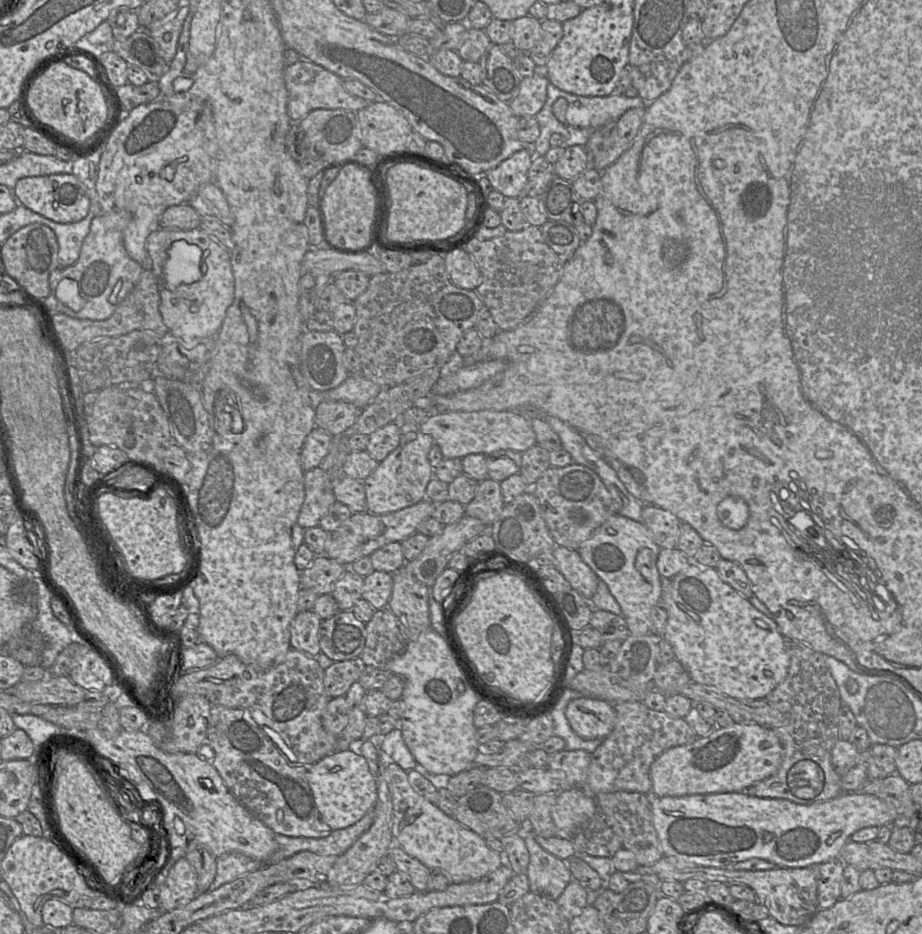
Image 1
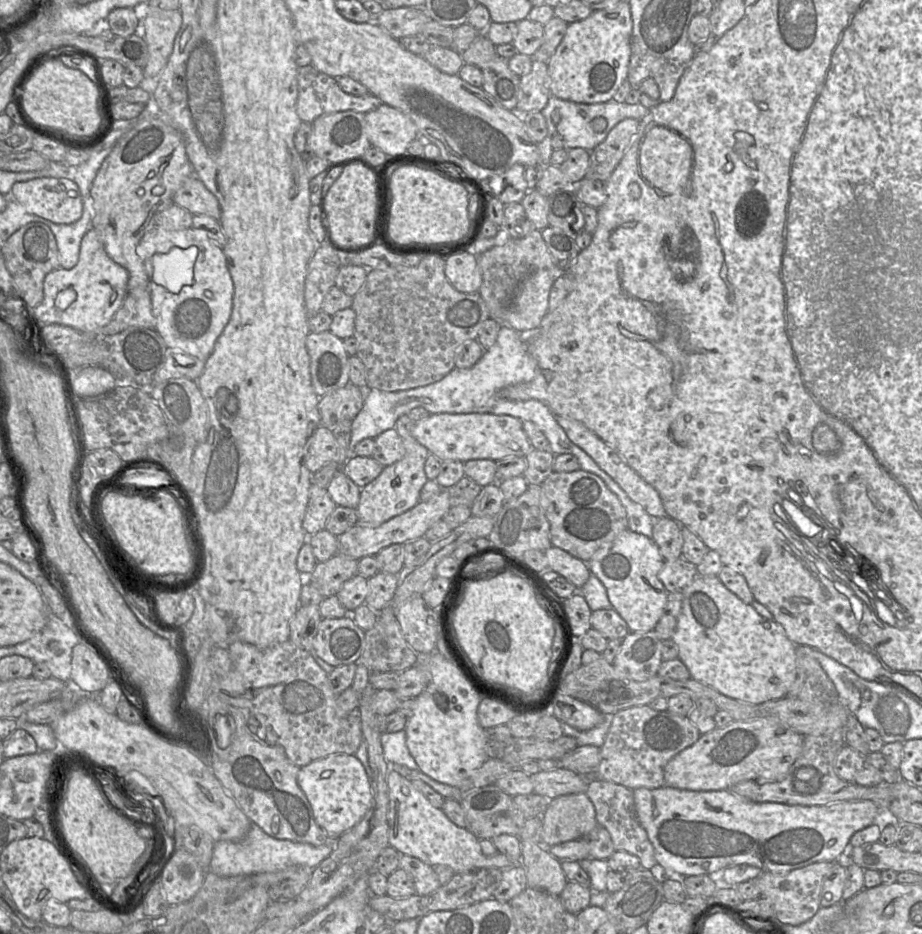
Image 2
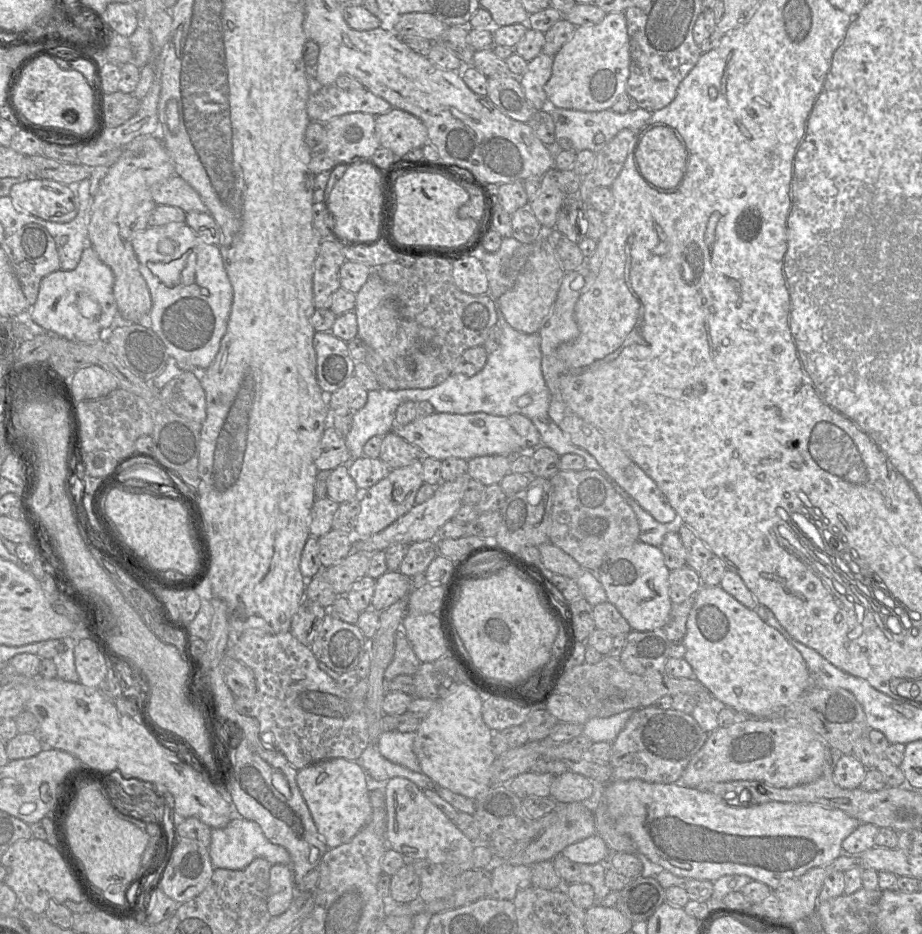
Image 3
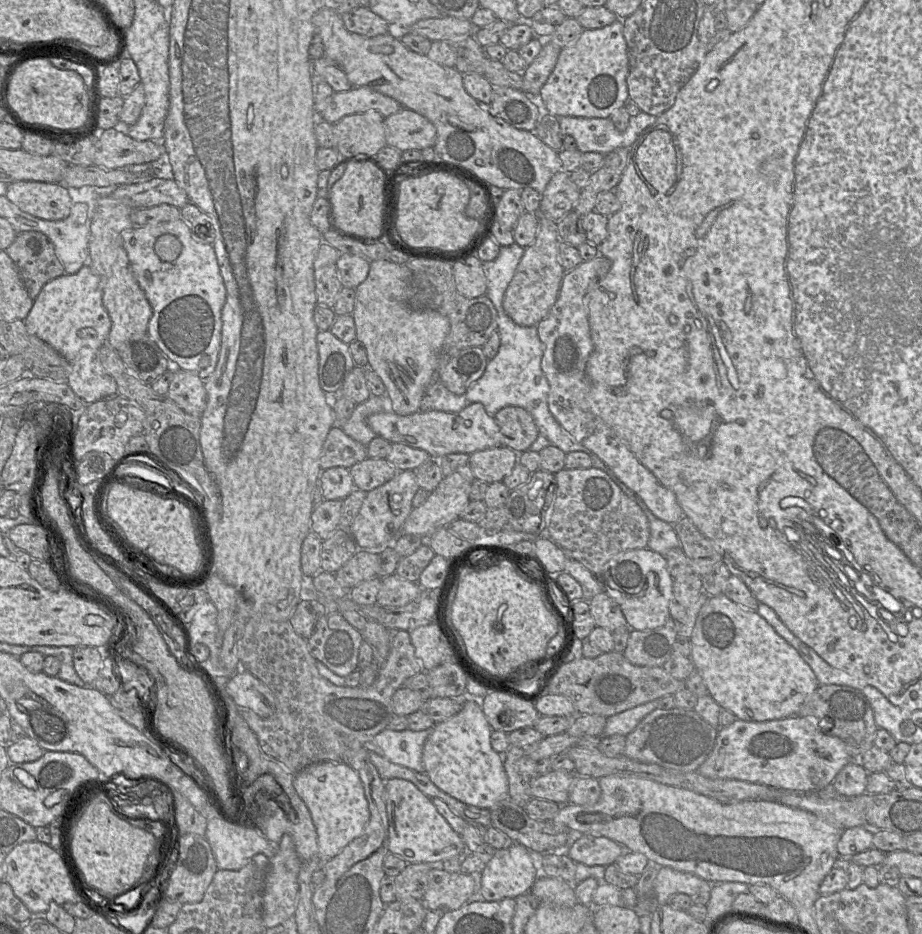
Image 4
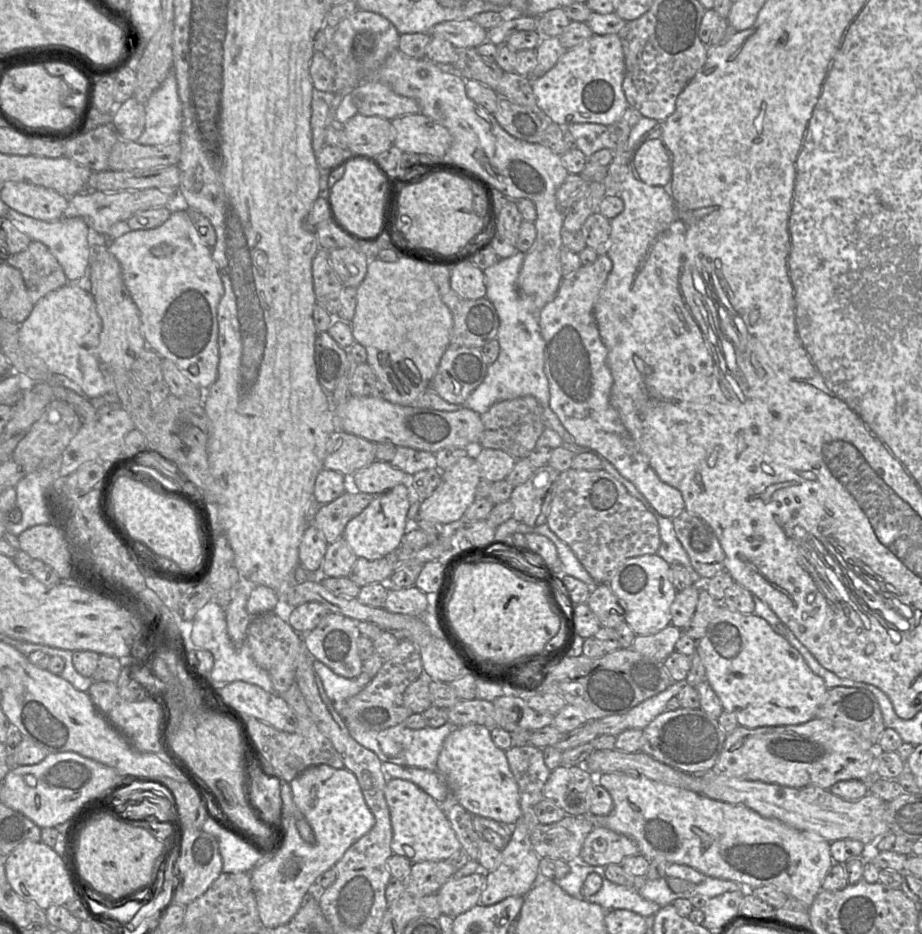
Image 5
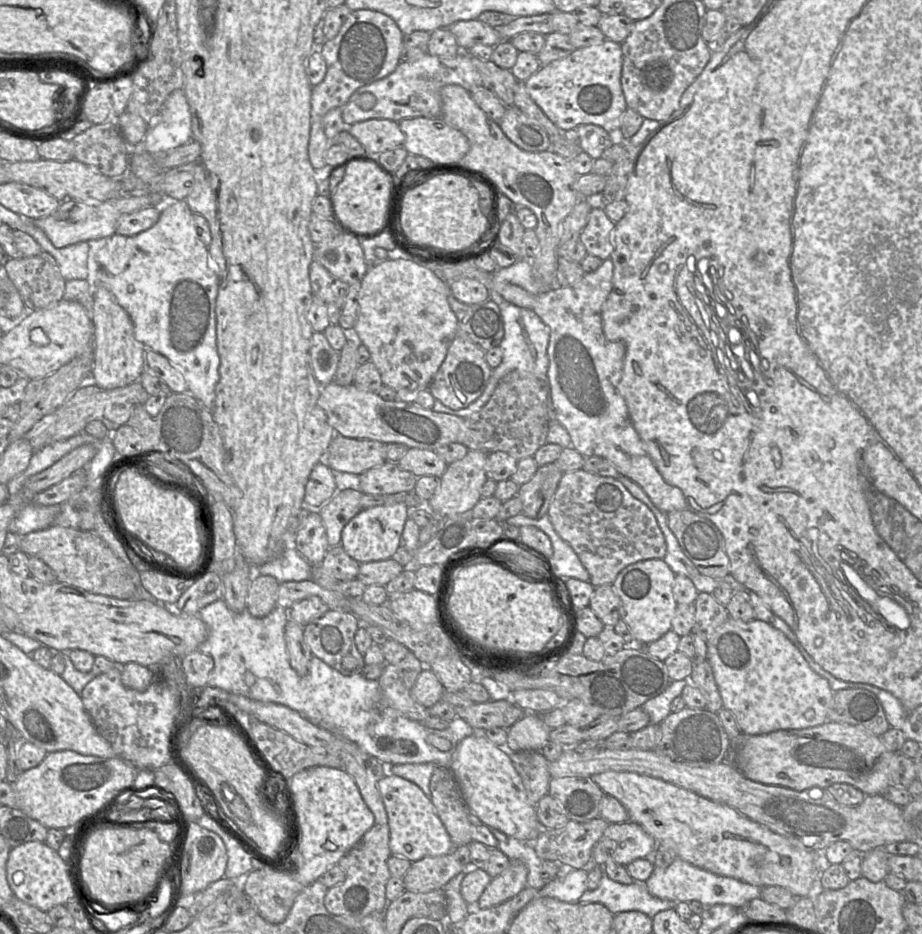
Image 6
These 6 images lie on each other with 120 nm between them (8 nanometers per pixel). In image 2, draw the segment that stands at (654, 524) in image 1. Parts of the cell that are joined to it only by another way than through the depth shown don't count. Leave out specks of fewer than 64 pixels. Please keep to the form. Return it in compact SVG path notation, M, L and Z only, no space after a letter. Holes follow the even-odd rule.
M665 516L653 518L652 539L657 544L664 560L676 560L682 556L683 536L681 525Z

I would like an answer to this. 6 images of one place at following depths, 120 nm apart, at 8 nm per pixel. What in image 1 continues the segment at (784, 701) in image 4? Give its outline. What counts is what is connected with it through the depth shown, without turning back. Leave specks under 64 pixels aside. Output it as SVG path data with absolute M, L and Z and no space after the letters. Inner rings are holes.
M691 561L688 568L682 570L672 579L662 578L662 601L668 613L668 619L663 637L672 646L676 659L682 664L692 681L709 686L719 692L738 700L760 700L771 693L787 676L790 666L789 656L785 649L785 638L782 636L774 620L755 609L750 601L725 583L717 570L711 567L703 567L695 561Z

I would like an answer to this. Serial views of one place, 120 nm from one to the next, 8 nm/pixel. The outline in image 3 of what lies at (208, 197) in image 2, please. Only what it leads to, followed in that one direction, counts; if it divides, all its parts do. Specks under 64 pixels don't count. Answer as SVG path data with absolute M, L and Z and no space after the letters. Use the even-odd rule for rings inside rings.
M178 175L153 186L152 198L156 205L179 207L185 213L208 212L199 194Z

